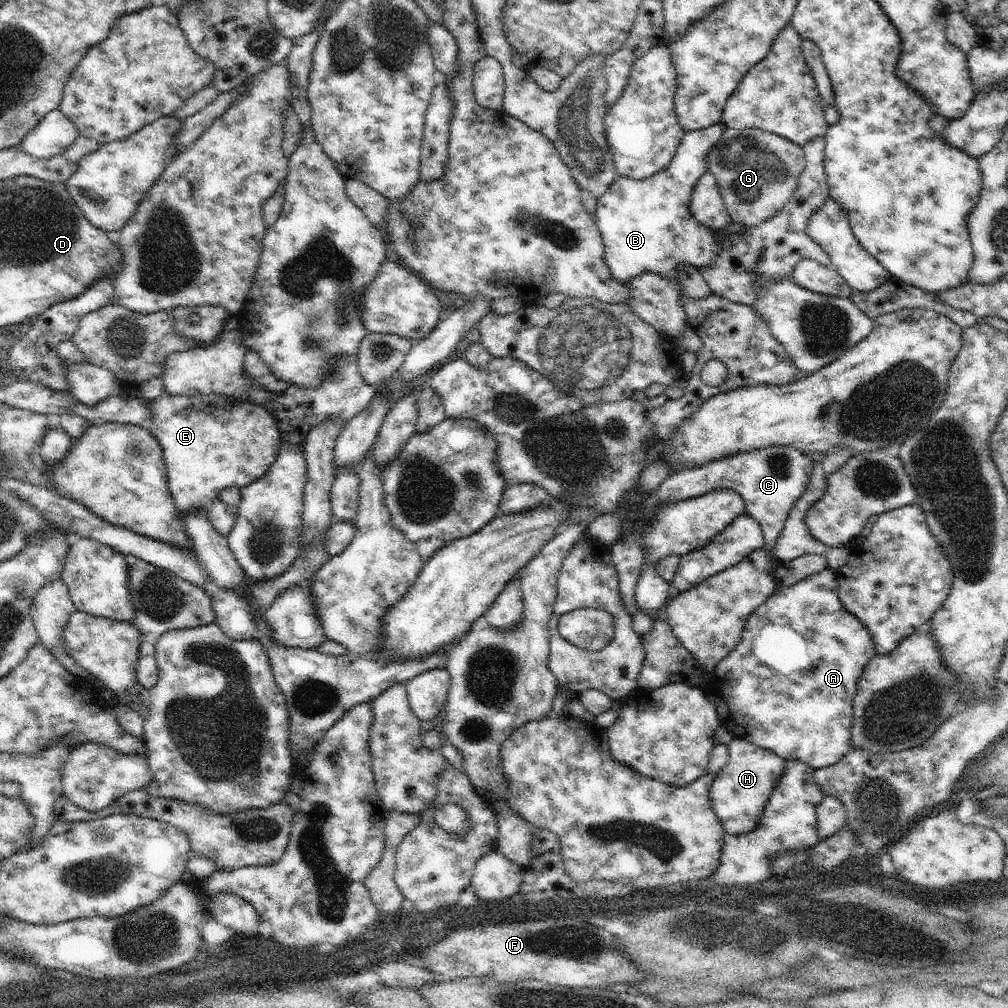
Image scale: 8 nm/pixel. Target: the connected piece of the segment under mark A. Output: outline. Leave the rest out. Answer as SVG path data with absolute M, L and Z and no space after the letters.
M828 566L816 574L811 574L810 577L803 578L792 587L780 588L778 586L774 594L748 617L740 644L721 660L717 673L710 678L710 684L706 684L703 690L708 700L716 707L721 725L725 726L725 729L732 733L734 738L741 738L756 746L770 749L780 758L805 762L806 765L810 765L814 770L840 762L844 754L852 749L851 724L853 721L853 698L857 691L857 682L862 676L866 665L878 655L868 628L849 610L846 610L846 607L842 604L839 590L837 589L835 572L835 569Z

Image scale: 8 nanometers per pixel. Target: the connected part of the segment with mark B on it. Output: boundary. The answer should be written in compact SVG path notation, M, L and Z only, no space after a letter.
M720 122L687 132L667 167L644 180L618 175L608 190L597 198L595 223L605 246L605 261L621 285L628 285L634 277L644 273L672 281L678 280L680 266L694 266L698 271L712 267L725 237L751 229L748 225L733 222L729 227L715 231L701 225L689 212L696 182L708 171L710 151L726 128Z

